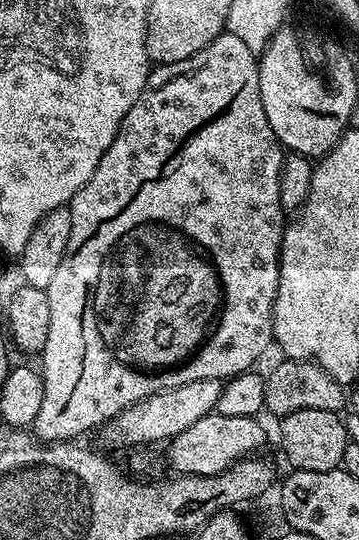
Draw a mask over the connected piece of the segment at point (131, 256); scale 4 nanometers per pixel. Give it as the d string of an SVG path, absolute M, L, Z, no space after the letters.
M226 31L187 59L150 68L147 83L143 91L139 91L139 99L135 99L131 111L123 115L111 147L107 147L103 159L99 159L99 167L95 167L95 175L87 179L85 186L69 202L71 239L67 239L63 263L59 263L47 290L51 319L47 343L39 354L39 372L45 381L45 394L39 415L35 415L31 426L36 440L72 442L92 425L100 426L137 401L164 389L174 389L195 379L228 379L250 372L261 352L271 345L273 300L279 283L277 261L281 257L281 235L285 232L287 217L279 199L283 146L271 131L271 123L267 123L267 111L259 95L258 60L258 54L249 50L242 39Z

